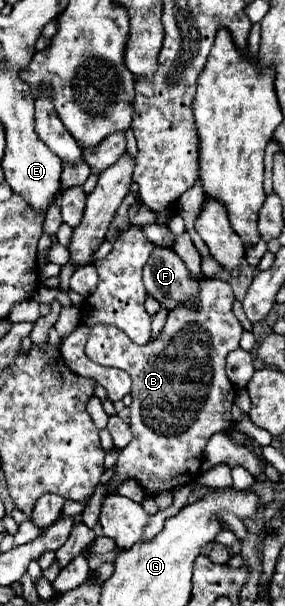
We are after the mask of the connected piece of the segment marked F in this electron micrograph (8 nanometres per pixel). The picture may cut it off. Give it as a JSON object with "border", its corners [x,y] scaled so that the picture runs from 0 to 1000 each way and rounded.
{"border":[[[537,406],[502,442],[502,465],[516,485],[544,488],[593,512],[621,502],[684,498],[698,482],[691,462],[677,462],[649,432],[600,406]]]}

